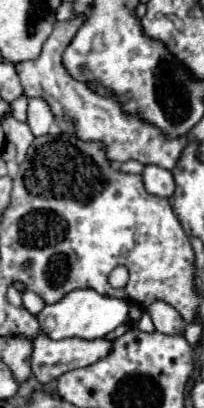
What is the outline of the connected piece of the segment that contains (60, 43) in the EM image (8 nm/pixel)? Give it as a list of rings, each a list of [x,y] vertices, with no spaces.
[[[76,16],[68,22],[56,22],[52,34],[42,46],[42,52],[36,60],[24,60],[16,64],[16,72],[20,76],[20,84],[24,88],[24,94],[28,98],[44,98],[54,114],[56,124],[62,132],[72,132],[76,138],[84,142],[100,142],[104,146],[104,152],[108,154],[108,160],[112,162],[126,162],[126,160],[138,160],[142,164],[154,164],[162,166],[166,170],[172,170],[178,162],[188,136],[168,140],[156,126],[142,122],[138,116],[128,116],[122,112],[118,100],[94,94],[84,82],[76,82],[62,66],[62,54],[78,28],[82,26],[86,16]]]

